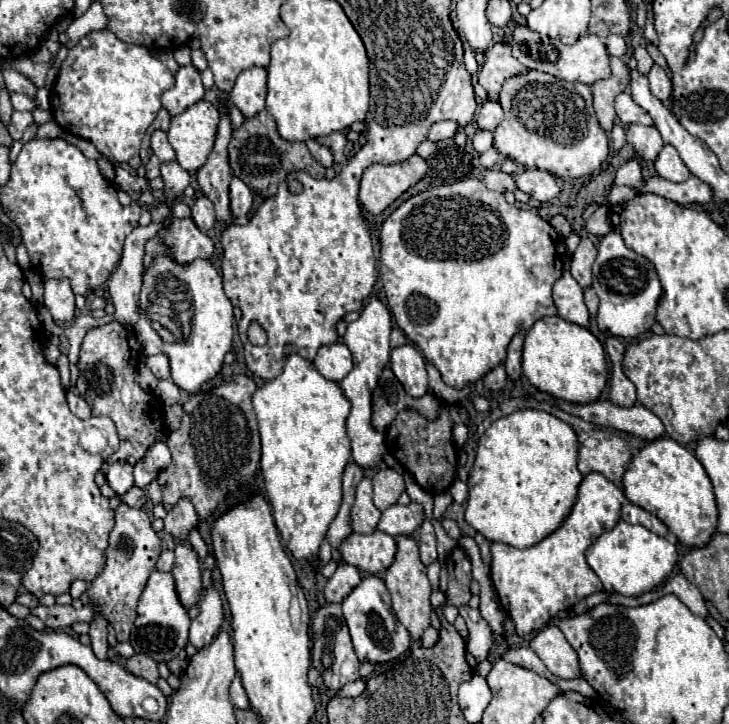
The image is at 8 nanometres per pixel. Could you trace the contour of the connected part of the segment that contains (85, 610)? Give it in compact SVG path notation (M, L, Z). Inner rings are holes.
M38 605L36 609L32 609L32 615L38 615L48 629L66 629L78 621L90 623L94 611L90 605L84 605L82 609L74 609L72 605L52 605L52 607Z

